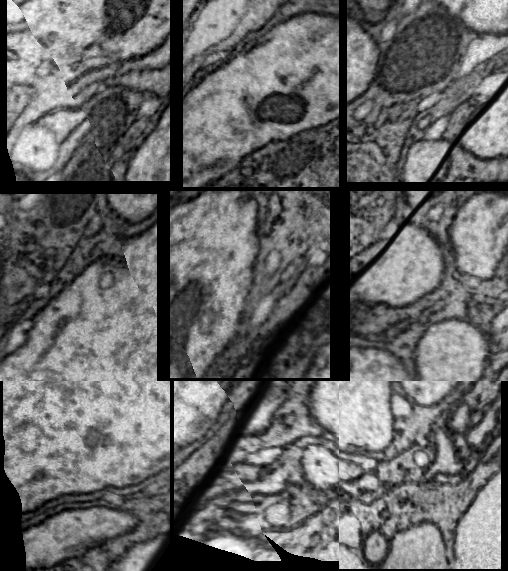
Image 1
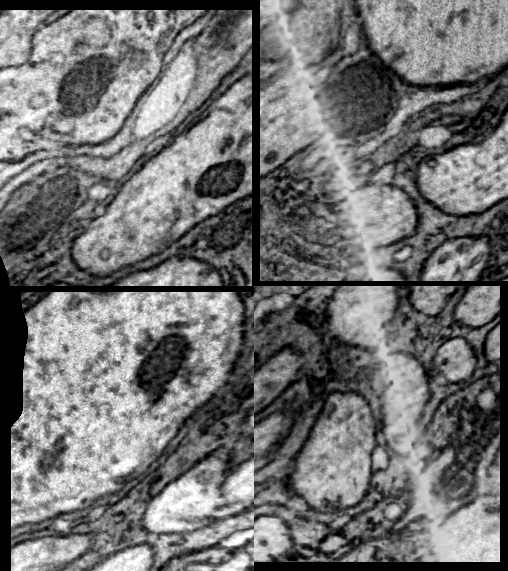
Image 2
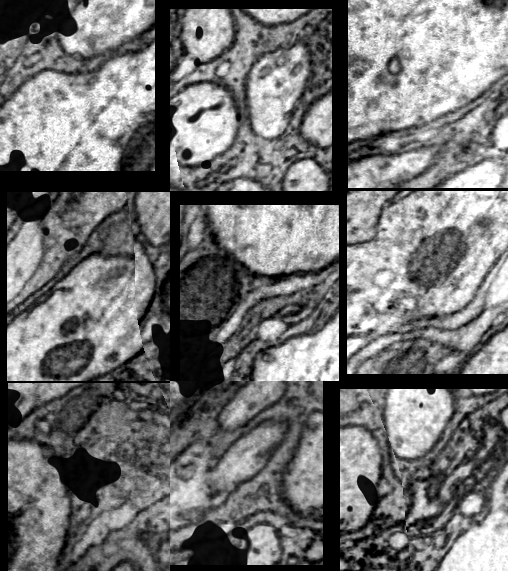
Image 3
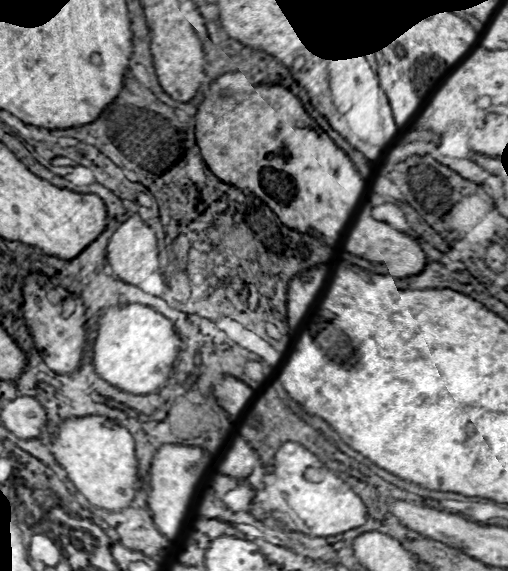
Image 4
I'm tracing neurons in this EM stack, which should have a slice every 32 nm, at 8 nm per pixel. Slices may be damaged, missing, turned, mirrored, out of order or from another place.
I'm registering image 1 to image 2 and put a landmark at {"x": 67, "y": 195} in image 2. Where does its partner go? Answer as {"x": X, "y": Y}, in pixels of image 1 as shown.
{"x": 119, "y": 112}

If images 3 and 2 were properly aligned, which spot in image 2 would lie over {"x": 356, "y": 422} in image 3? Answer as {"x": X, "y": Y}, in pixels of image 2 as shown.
{"x": 355, "y": 386}

